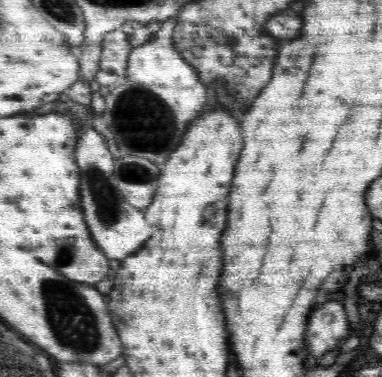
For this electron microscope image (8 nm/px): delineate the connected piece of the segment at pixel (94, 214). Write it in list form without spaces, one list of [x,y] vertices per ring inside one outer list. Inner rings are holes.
[[[63,98],[56,104],[52,105],[50,110],[55,112],[69,111],[71,115],[80,116],[80,122],[84,123],[84,128],[80,132],[80,140],[77,144],[76,157],[78,163],[78,169],[81,170],[81,209],[84,213],[85,223],[87,224],[88,230],[90,231],[93,242],[96,242],[98,248],[104,250],[104,254],[108,258],[116,258],[116,260],[124,260],[126,256],[130,256],[130,252],[138,252],[144,242],[150,238],[150,226],[146,226],[146,220],[144,220],[143,209],[132,206],[122,196],[119,191],[119,186],[116,183],[116,176],[114,175],[114,161],[116,158],[110,153],[110,150],[106,146],[104,135],[98,133],[91,123],[91,119],[94,115],[100,116],[93,112],[92,107],[84,107],[80,104],[71,102],[67,98]]]

